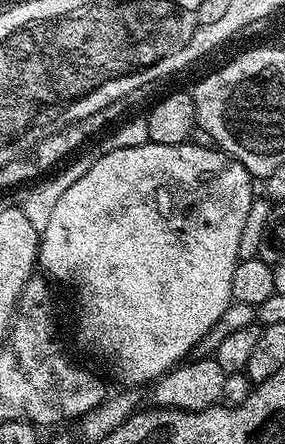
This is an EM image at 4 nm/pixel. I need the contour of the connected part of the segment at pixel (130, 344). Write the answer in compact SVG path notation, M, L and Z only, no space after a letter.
M189 141L178 145L146 142L134 145L134 149L114 149L114 153L98 157L98 161L90 165L90 170L79 181L74 181L70 189L66 189L66 193L50 212L46 229L40 232L39 266L48 270L46 275L49 280L57 279L58 282L72 287L74 294L80 295L81 341L86 346L93 347L102 358L109 359L113 369L128 382L125 384L151 384L167 371L171 371L176 364L185 362L193 354L198 341L202 341L202 337L210 333L214 321L218 321L218 317L222 317L222 313L226 313L226 309L234 302L230 281L234 278L234 269L240 259L238 241L242 241L242 225L246 225L246 213L250 213L254 198L254 176L231 154L212 147L199 147L196 141Z

